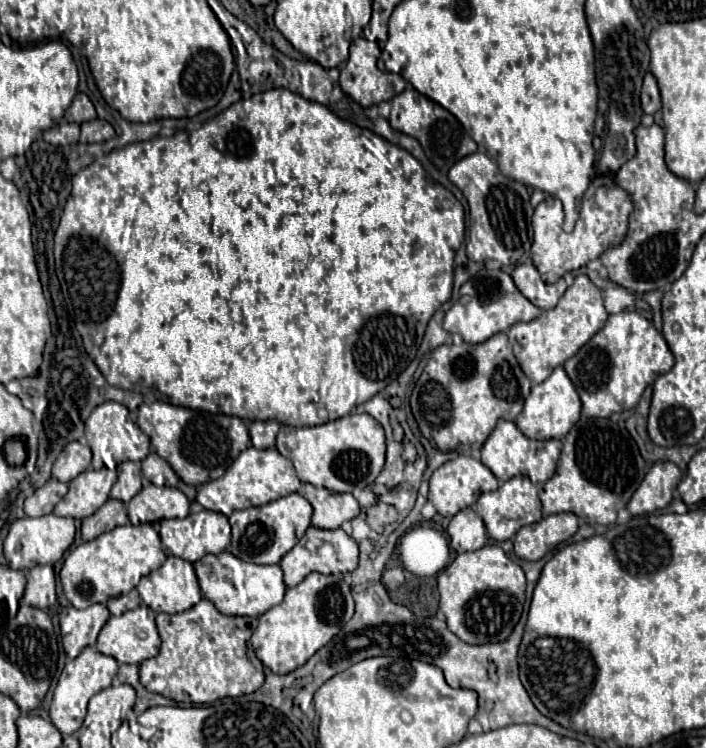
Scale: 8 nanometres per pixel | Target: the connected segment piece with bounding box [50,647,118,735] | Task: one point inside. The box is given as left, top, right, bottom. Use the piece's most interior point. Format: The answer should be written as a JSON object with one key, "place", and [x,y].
{"place":[90,672]}

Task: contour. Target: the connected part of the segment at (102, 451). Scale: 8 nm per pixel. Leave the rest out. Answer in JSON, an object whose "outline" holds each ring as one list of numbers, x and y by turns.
{"outline":[[106,401,106,403,98,405,94,409,94,413,90,413,90,417,86,419,86,439,88,439,88,445,92,451,92,461,88,469,90,467,92,469,106,467,108,471,116,473,116,480,119,463,142,461,150,451,148,436,134,425,134,421,130,419,130,411,116,401]]}

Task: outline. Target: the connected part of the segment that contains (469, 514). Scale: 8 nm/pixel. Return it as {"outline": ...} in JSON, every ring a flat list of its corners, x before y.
{"outline":[[470,507,458,511,452,517,446,533,448,533,448,537,452,537,452,549,456,553,476,551,476,549,484,547,486,539,488,539,482,517]]}

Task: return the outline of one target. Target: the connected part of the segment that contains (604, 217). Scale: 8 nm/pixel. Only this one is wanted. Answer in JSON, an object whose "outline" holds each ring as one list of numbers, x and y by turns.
{"outline":[[598,175,592,179,582,207,580,207,580,217,570,233,562,229,564,213,562,213,562,203,556,197,546,195,546,199,534,209,532,217,532,229,534,229,534,239,532,239,532,263,540,271,542,279,546,283,556,283,564,273,570,273,574,269,580,269,592,259,598,259,602,251,606,251,612,245,618,245,628,229,628,217,632,213,634,205,630,201,630,195,620,189,610,175]]}

